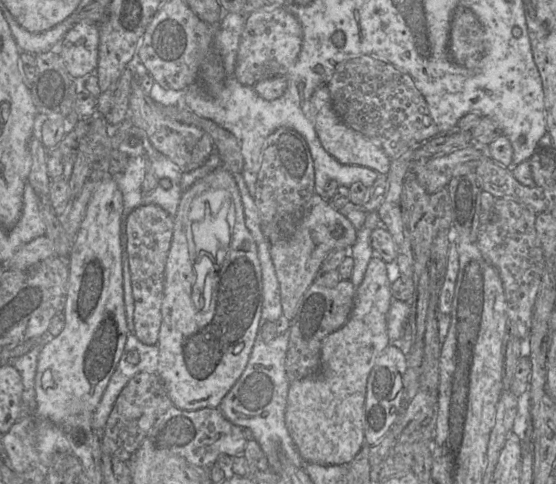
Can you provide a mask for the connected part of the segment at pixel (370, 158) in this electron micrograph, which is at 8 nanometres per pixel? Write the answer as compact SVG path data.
M327 84L316 88L311 96L312 120L317 136L324 149L339 162L348 165L359 165L371 168L381 175L386 175L391 159L382 148L361 133L349 127L336 113Z

